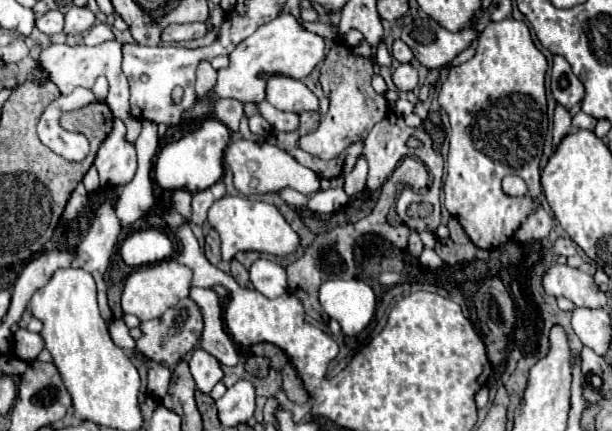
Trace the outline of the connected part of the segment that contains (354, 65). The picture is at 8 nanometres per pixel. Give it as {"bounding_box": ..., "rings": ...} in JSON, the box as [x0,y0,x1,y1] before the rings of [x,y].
{"bounding_box":[299,43,387,159],"rings":[[[335,43],[325,59],[325,67],[320,68],[319,82],[329,99],[327,113],[321,117],[317,131],[299,139],[299,147],[319,159],[339,157],[351,143],[365,139],[371,127],[387,115],[387,99],[377,95],[371,87],[375,71],[367,59],[351,55],[345,43]]]}

